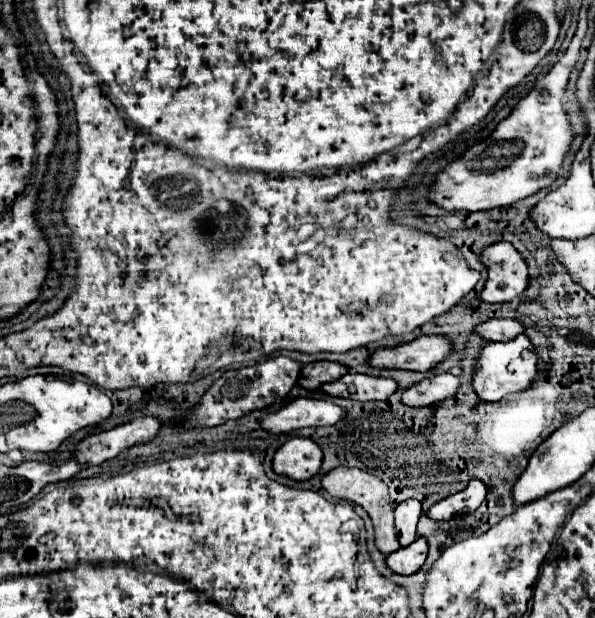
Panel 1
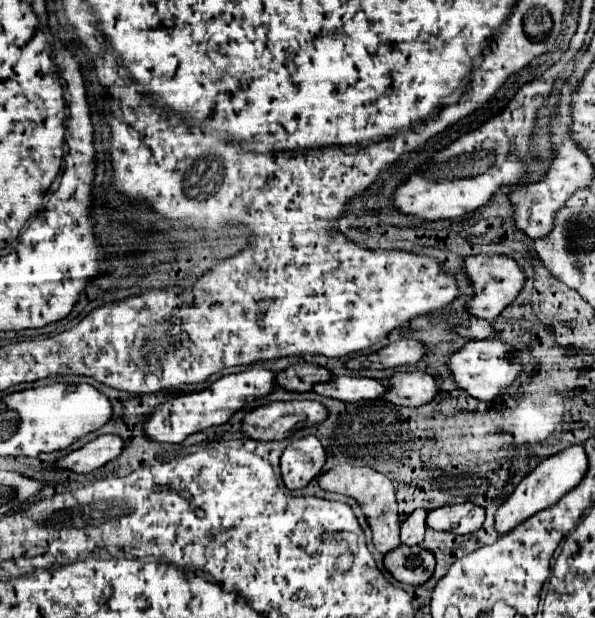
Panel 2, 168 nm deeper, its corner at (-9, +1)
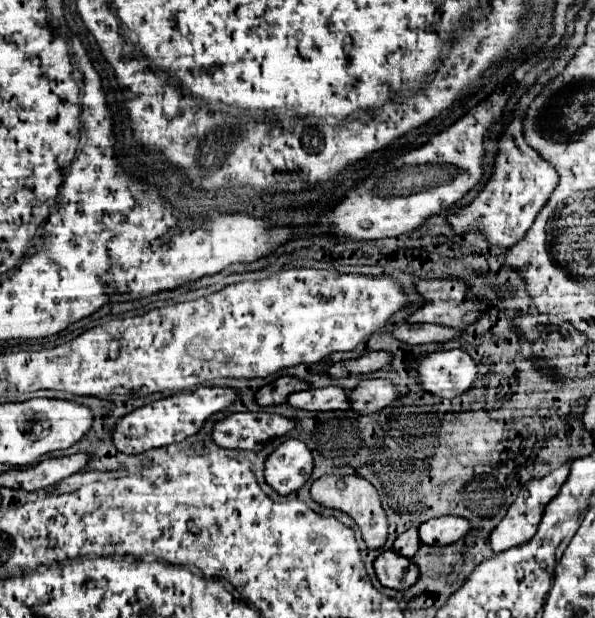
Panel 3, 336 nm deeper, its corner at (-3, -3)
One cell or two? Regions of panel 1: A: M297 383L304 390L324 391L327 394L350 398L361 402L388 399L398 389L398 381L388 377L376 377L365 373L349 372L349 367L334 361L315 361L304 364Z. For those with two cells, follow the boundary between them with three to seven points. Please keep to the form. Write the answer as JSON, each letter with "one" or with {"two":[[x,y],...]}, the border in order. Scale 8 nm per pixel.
{"A":{"two":[[348,372],[345,372],[332,382],[326,382],[320,388]]}}

